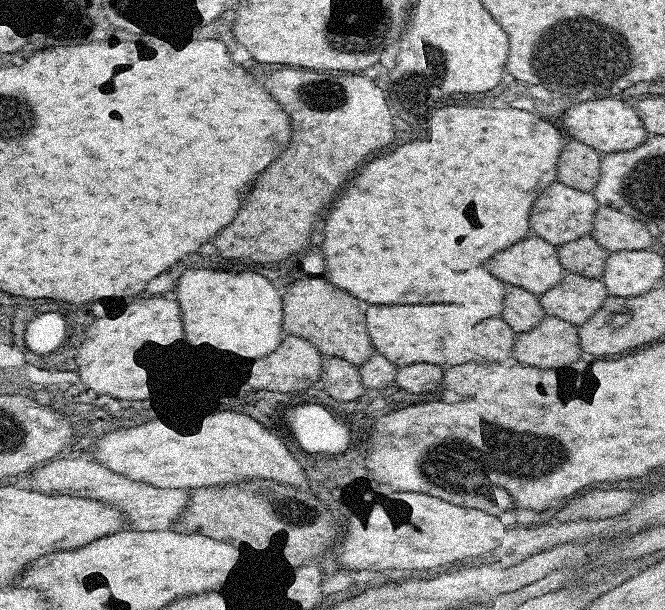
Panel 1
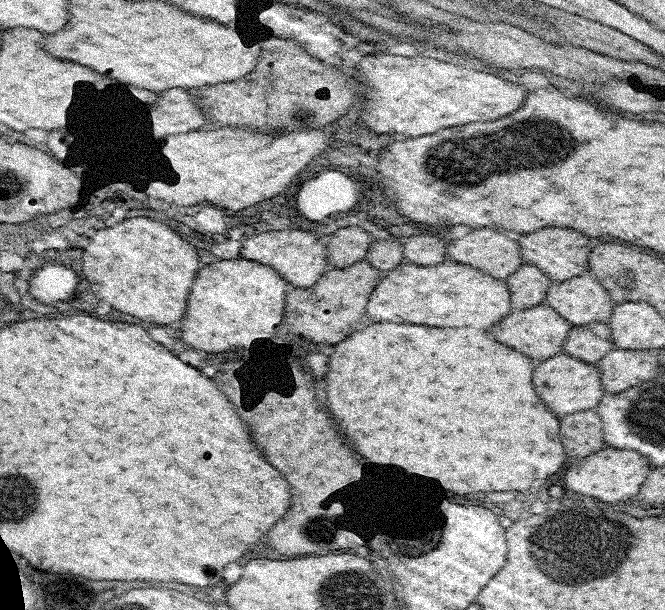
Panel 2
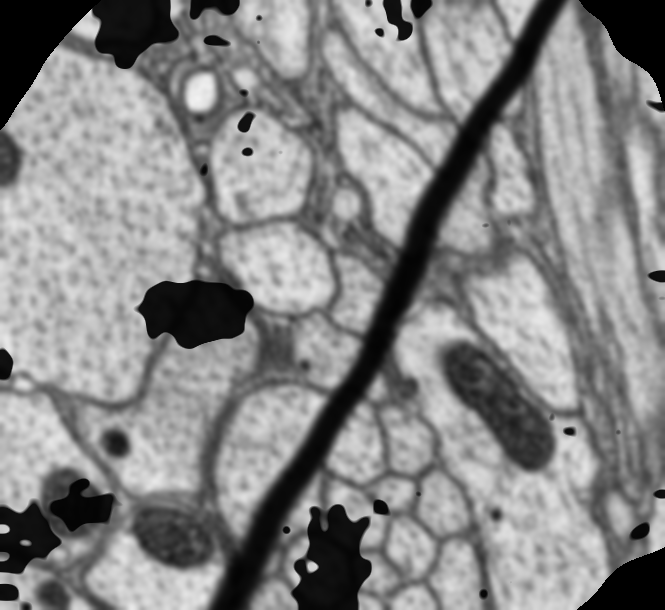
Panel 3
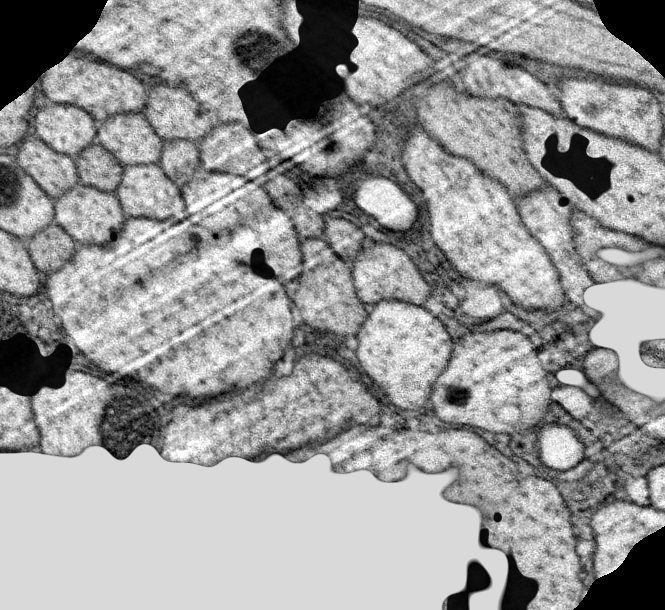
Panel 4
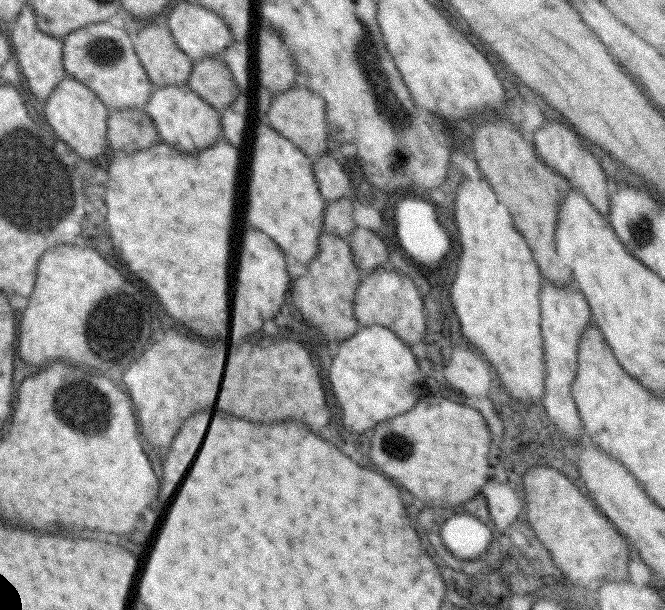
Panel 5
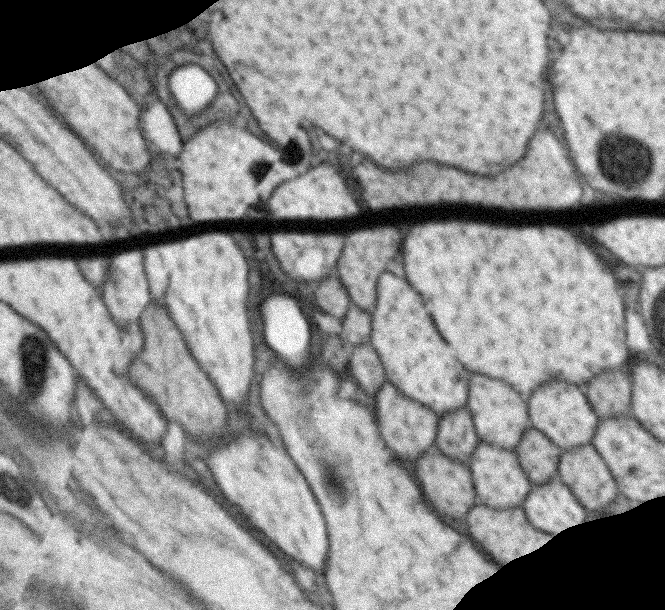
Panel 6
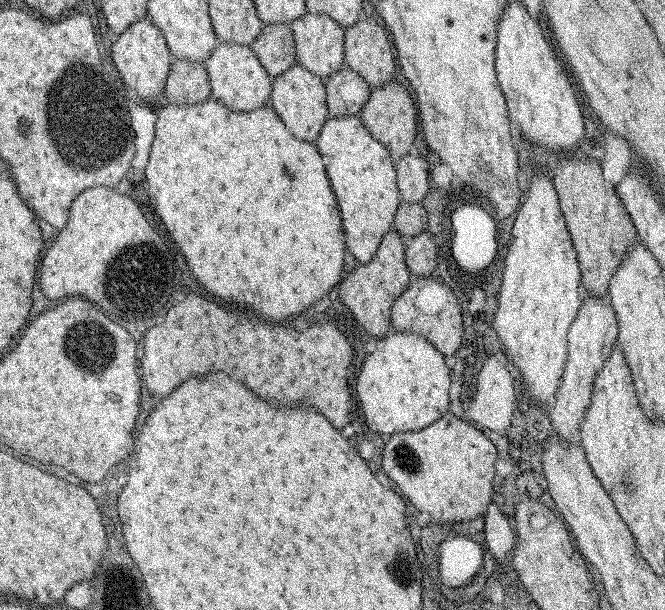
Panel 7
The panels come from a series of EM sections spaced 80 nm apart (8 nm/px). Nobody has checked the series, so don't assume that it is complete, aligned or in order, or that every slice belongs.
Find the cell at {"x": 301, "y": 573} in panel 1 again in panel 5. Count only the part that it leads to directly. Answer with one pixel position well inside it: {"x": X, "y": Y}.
{"x": 558, "y": 145}

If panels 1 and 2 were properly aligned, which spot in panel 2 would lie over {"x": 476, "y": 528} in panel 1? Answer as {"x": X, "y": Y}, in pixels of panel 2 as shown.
{"x": 479, "y": 102}

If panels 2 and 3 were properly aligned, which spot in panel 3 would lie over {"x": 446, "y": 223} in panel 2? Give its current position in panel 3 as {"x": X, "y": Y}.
{"x": 401, "y": 385}

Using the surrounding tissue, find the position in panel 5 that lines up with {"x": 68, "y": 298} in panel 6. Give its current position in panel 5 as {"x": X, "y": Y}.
{"x": 602, "y": 272}

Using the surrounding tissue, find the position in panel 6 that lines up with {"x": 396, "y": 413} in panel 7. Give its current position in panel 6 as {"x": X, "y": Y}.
{"x": 312, "y": 197}

